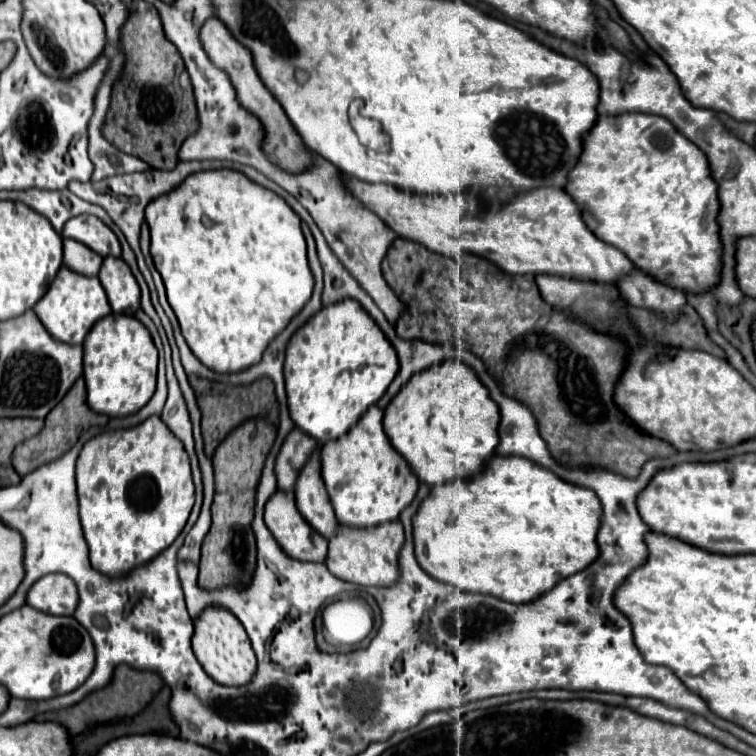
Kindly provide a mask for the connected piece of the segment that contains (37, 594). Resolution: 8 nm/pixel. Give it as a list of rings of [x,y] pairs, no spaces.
[[[47,574],[27,592],[25,604],[45,614],[71,616],[77,608],[77,600],[77,588],[71,578],[63,574]]]

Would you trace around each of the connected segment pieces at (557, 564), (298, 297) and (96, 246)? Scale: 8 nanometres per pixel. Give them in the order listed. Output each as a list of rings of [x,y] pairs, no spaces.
[[[495,456],[491,458],[491,462],[487,464],[487,468],[477,474],[471,480],[455,480],[451,484],[443,484],[437,488],[431,488],[431,494],[421,502],[419,512],[415,514],[413,520],[413,536],[415,536],[415,556],[419,566],[435,580],[451,584],[463,592],[475,592],[475,594],[487,594],[487,596],[495,596],[499,600],[511,602],[511,604],[529,604],[535,602],[539,596],[543,596],[545,592],[549,592],[551,588],[555,588],[555,584],[559,584],[559,580],[569,578],[571,574],[577,574],[581,570],[585,570],[589,564],[593,564],[595,558],[599,558],[599,544],[597,544],[597,532],[601,528],[601,502],[599,498],[585,488],[573,486],[563,482],[561,478],[557,478],[553,472],[547,472],[545,468],[539,468],[535,464],[531,464],[529,460],[523,458],[515,458],[515,456]]]
[[[215,170],[215,172],[197,172],[195,176],[187,176],[187,180],[183,180],[183,184],[179,188],[175,188],[175,192],[169,192],[167,196],[159,196],[159,200],[153,200],[147,206],[145,218],[147,218],[149,230],[151,230],[151,256],[153,256],[155,268],[159,270],[159,274],[165,282],[169,304],[179,320],[183,338],[185,338],[187,346],[191,348],[191,352],[199,358],[199,362],[203,362],[207,368],[211,368],[213,372],[219,372],[219,374],[243,372],[243,370],[255,366],[263,358],[263,352],[267,350],[267,346],[303,310],[303,306],[309,302],[311,292],[313,292],[315,280],[313,280],[313,274],[307,264],[307,248],[305,248],[305,238],[301,232],[299,216],[285,204],[285,200],[281,196],[251,182],[241,172]]]
[[[75,216],[75,218],[71,218],[63,228],[63,236],[73,238],[77,242],[83,242],[85,246],[95,250],[103,258],[107,258],[107,256],[119,258],[121,256],[121,246],[119,246],[117,236],[113,234],[111,228],[107,228],[95,216]]]

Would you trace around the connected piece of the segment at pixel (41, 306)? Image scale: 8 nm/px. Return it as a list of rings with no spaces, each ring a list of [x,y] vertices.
[[[61,268],[51,282],[47,294],[39,304],[35,304],[33,312],[41,320],[41,324],[47,328],[47,332],[65,344],[83,344],[85,336],[93,328],[95,322],[111,314],[111,306],[107,300],[107,294],[103,292],[103,286],[97,278],[87,276],[75,276],[75,272],[67,272],[67,268]]]

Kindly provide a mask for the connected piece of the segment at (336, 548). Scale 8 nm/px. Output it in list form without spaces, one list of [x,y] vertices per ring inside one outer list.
[[[399,520],[395,524],[383,524],[383,528],[371,528],[371,532],[347,532],[347,528],[339,528],[335,540],[329,540],[327,552],[327,568],[333,576],[353,582],[359,586],[393,586],[399,572],[399,554],[405,542],[403,526]]]

